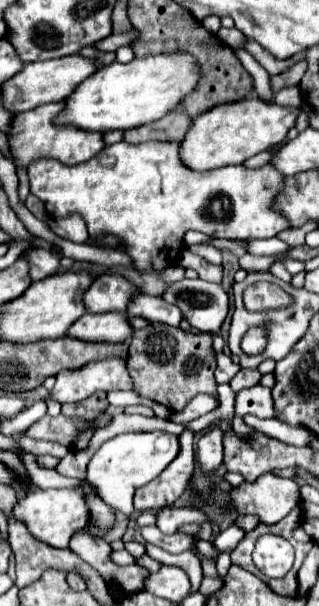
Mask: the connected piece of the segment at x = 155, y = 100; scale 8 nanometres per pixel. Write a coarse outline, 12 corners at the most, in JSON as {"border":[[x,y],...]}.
{"border":[[193,56],[111,62],[63,102],[57,126],[129,130],[175,110]]}

